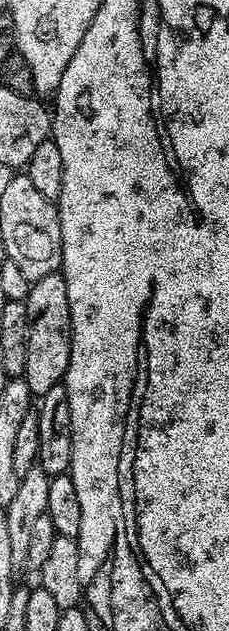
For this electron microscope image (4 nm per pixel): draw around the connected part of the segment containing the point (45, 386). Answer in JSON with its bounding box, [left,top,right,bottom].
[24,271,71,398]

